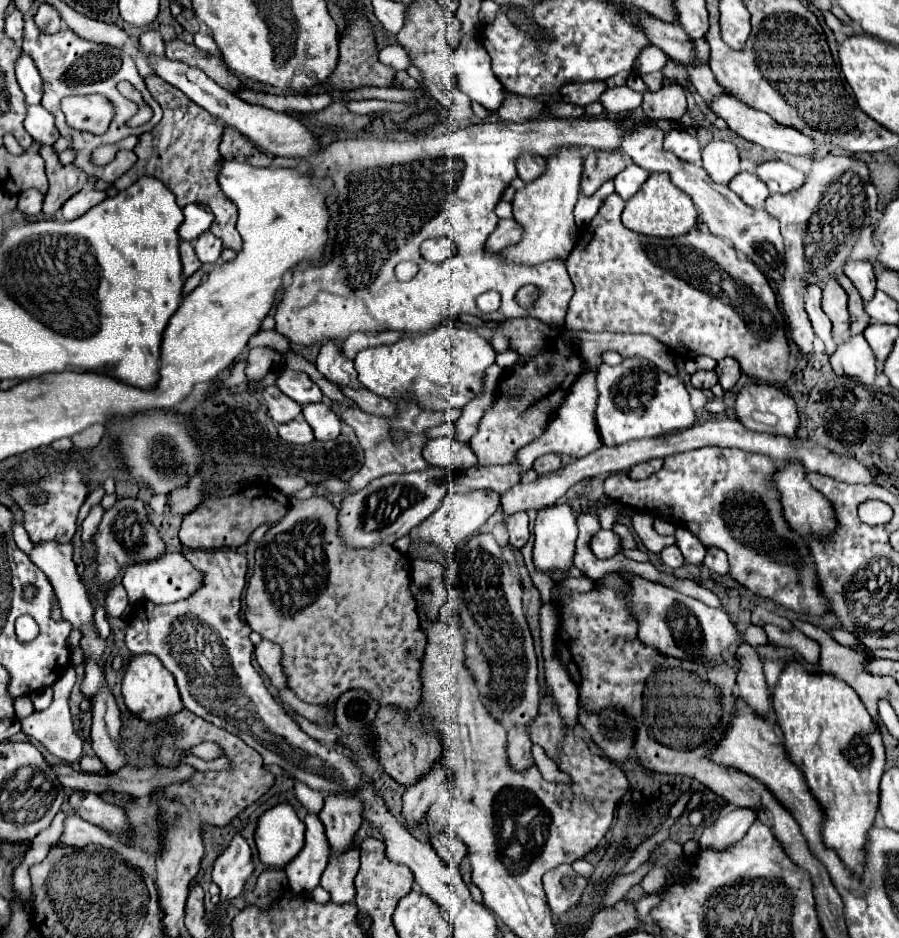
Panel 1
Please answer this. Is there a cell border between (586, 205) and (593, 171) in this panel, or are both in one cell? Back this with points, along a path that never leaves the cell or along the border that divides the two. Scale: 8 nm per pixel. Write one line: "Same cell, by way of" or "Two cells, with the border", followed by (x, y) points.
Two cells, with the border (581, 194), (585, 196), (593, 196), (593, 194), (595, 194), (595, 192), (597, 192), (597, 190), (605, 182), (613, 180)

